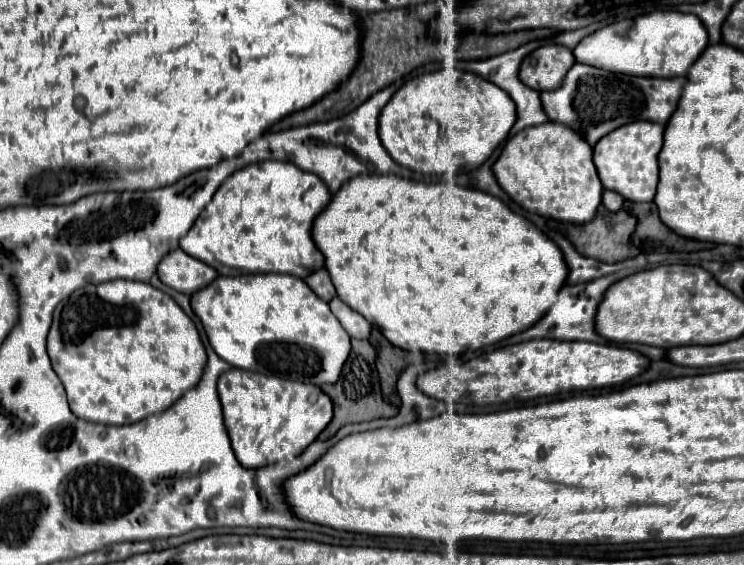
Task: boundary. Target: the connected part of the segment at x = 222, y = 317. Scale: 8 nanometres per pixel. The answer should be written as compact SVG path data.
M248 274L236 278L218 276L212 284L196 292L190 302L194 314L204 320L204 330L214 352L240 370L272 374L314 386L334 384L352 350L350 336L344 328L340 328L340 324L336 324L336 316L332 316L328 302L320 300L304 280L290 274Z

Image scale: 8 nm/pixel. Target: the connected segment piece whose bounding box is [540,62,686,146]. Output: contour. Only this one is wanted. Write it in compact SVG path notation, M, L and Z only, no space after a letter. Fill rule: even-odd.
M574 64L564 78L564 84L558 90L542 92L542 106L546 116L552 122L560 122L578 132L590 146L594 146L602 136L612 130L636 122L650 120L658 124L666 124L676 110L680 100L684 78L640 78L640 76L624 76L606 72L588 64Z

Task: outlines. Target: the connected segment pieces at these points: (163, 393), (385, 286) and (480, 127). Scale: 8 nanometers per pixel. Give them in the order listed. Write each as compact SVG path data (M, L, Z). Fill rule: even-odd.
M132 280L88 284L78 288L68 300L62 300L54 310L48 356L66 388L70 410L82 420L116 426L134 424L150 414L168 410L200 382L206 364L204 344L186 312L162 290Z
M358 176L352 182L346 182L332 196L332 202L320 212L312 228L312 238L318 250L326 258L326 270L330 272L338 298L344 300L352 310L360 312L366 320L370 320L370 324L376 326L388 338L388 342L392 342L394 346L402 350L420 350L420 352L456 356L466 350L480 350L484 346L496 344L536 324L536 320L540 320L540 316L548 312L548 308L552 306L552 296L560 292L560 288L566 284L566 278L568 278L568 266L566 266L562 250L542 230L538 230L524 216L512 212L500 198L486 194L482 190L462 188L454 182L424 184L424 182L414 182L414 180L396 178L396 176Z
M444 68L440 72L424 74L406 82L384 106L378 122L378 134L388 154L400 166L422 174L454 176L456 172L470 172L474 168L480 168L490 158L490 154L506 140L514 122L516 122L516 106L502 88L496 88L496 84L472 72L462 72L458 68Z

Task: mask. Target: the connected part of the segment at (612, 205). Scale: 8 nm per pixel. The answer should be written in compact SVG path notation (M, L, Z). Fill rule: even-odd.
M604 190L602 194L602 204L610 210L610 212L618 212L624 204L624 198L618 194L618 192L612 192L612 190Z

